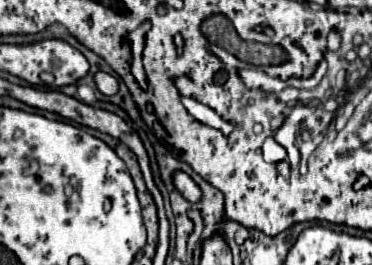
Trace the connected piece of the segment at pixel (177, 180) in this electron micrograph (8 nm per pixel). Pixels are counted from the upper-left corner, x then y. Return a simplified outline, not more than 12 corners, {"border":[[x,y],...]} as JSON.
{"border":[[174,172],[174,188],[192,204],[202,198],[186,172]]}

